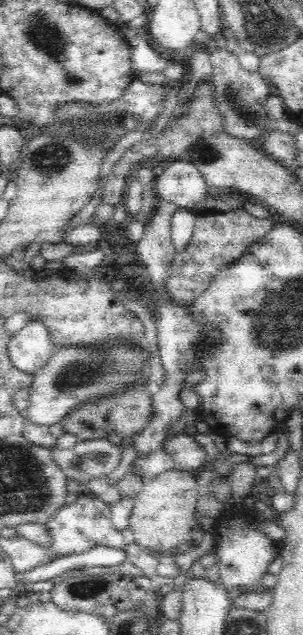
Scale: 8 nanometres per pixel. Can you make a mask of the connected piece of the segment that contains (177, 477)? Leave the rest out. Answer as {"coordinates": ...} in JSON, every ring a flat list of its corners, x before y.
{"coordinates":[[175,470,162,473,160,476,149,480,144,484,143,490,135,496,135,504,130,517,129,526,127,527,134,534,134,542,141,548,146,549,149,554,161,556,176,551,181,542,190,538,191,530,196,525,195,514,198,512,198,485,196,482,195,472]]}

